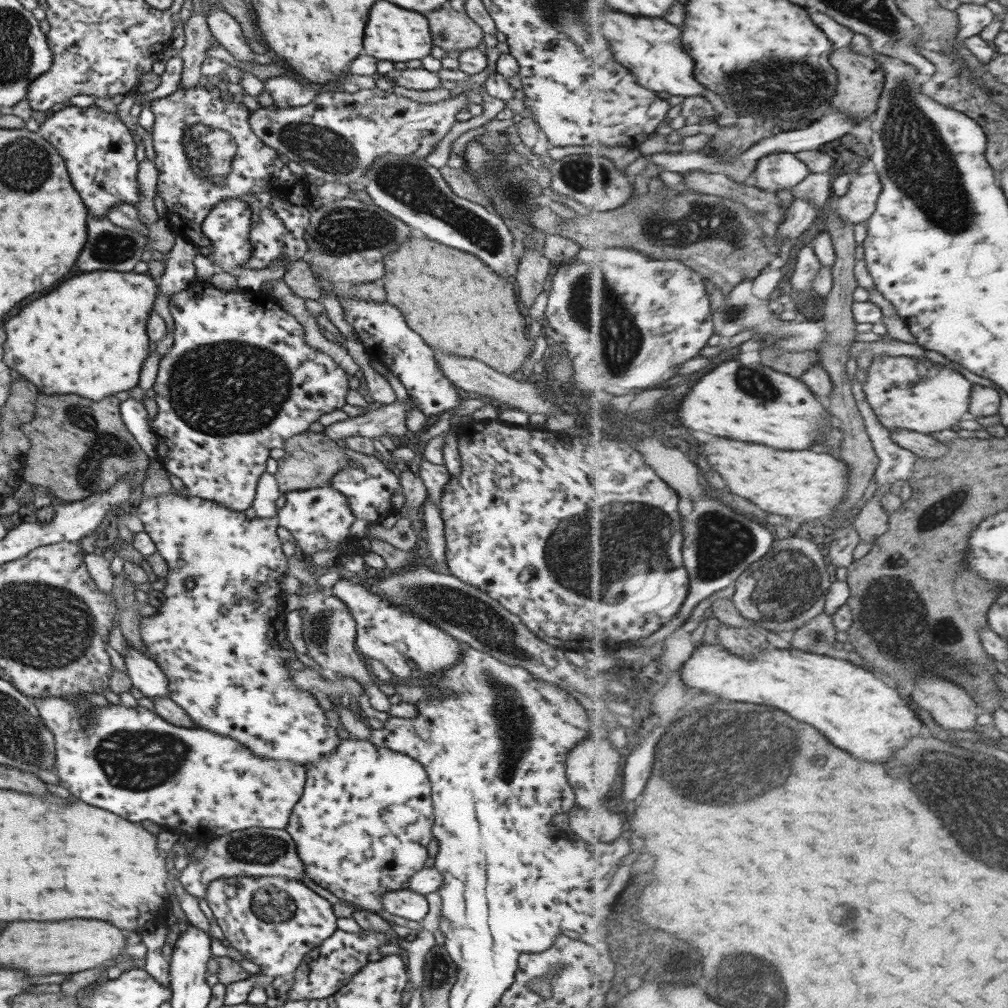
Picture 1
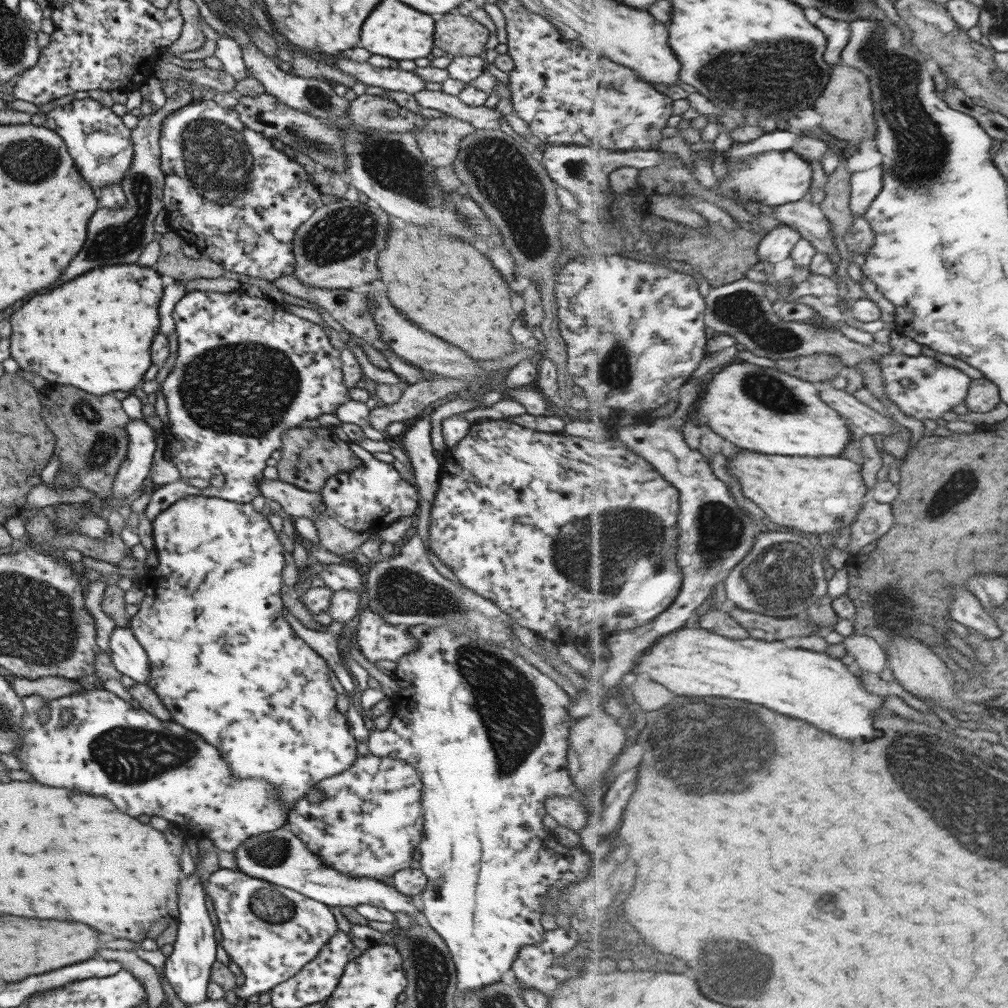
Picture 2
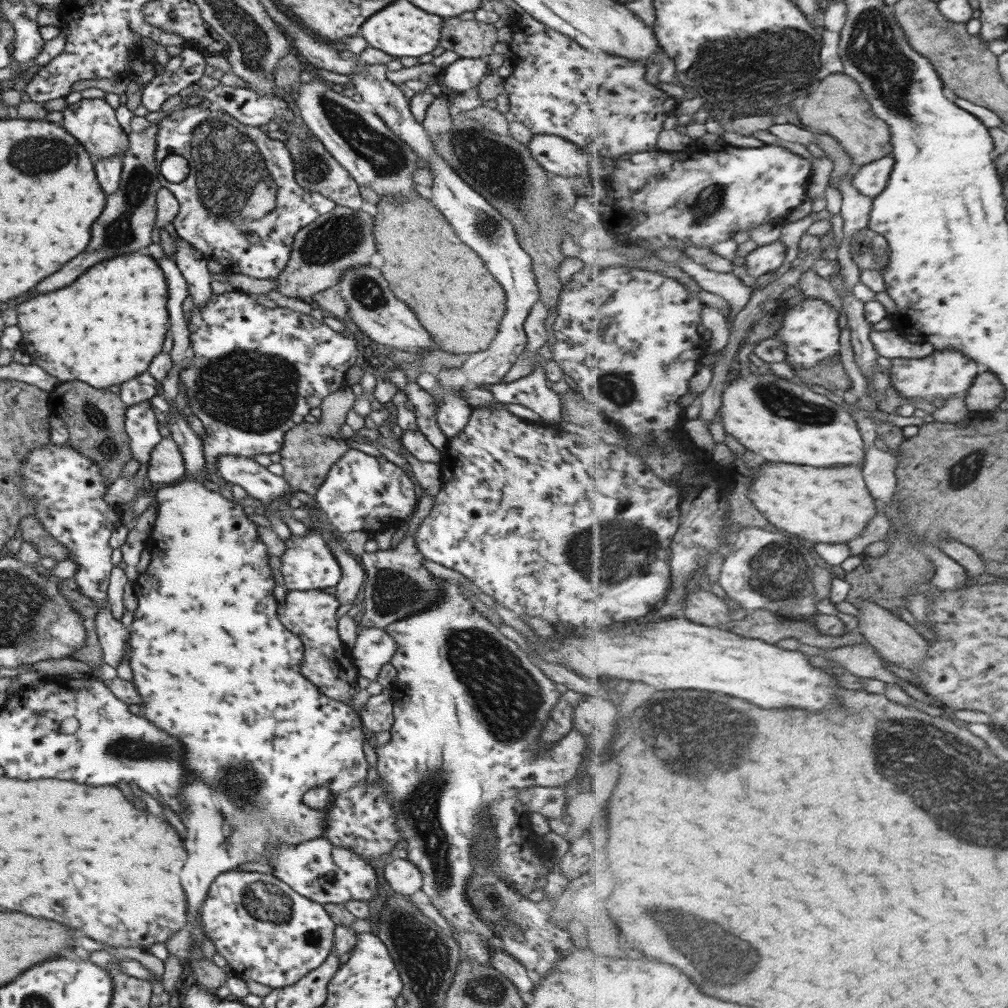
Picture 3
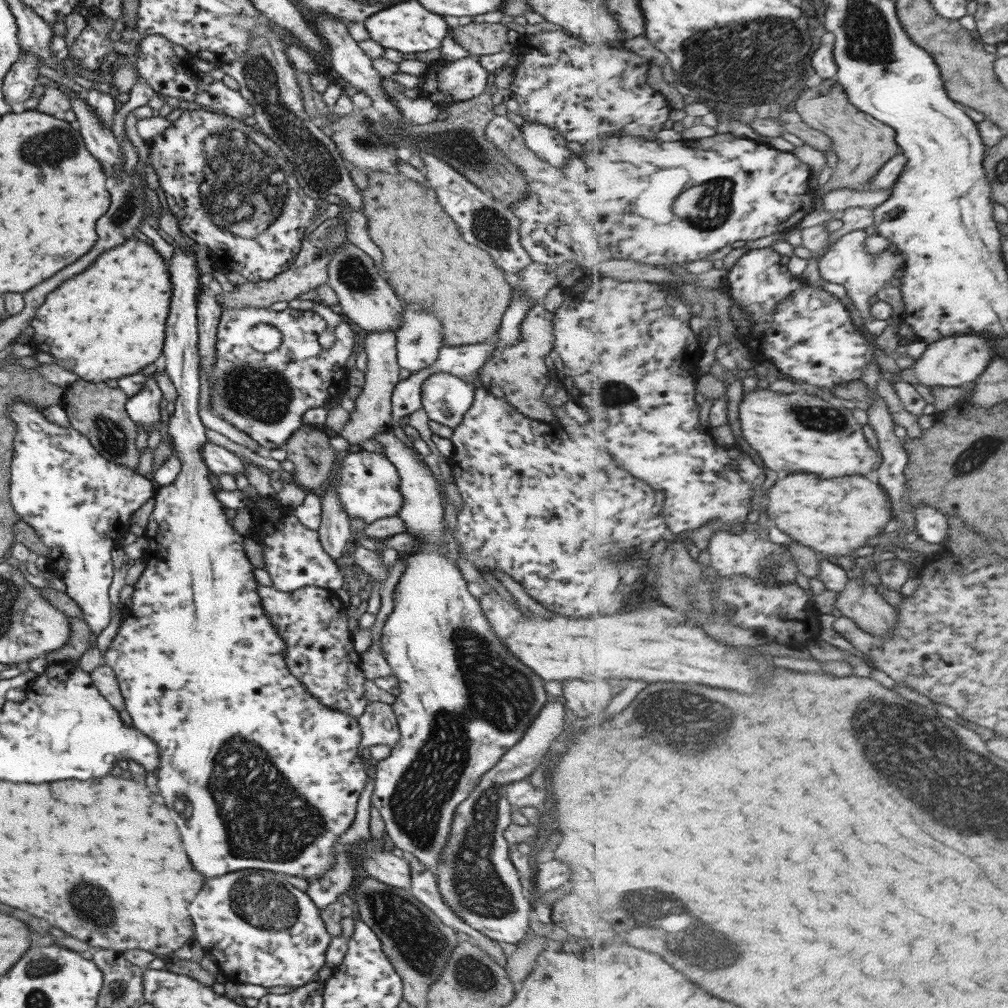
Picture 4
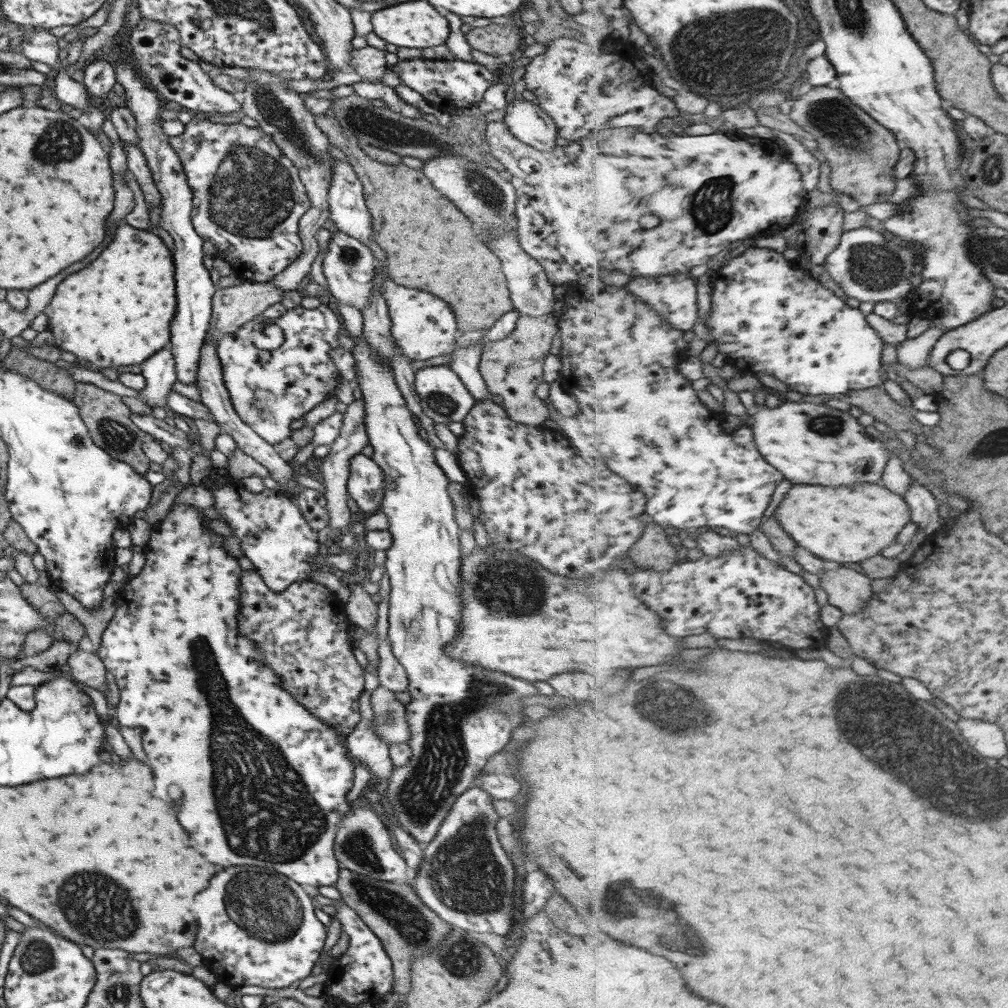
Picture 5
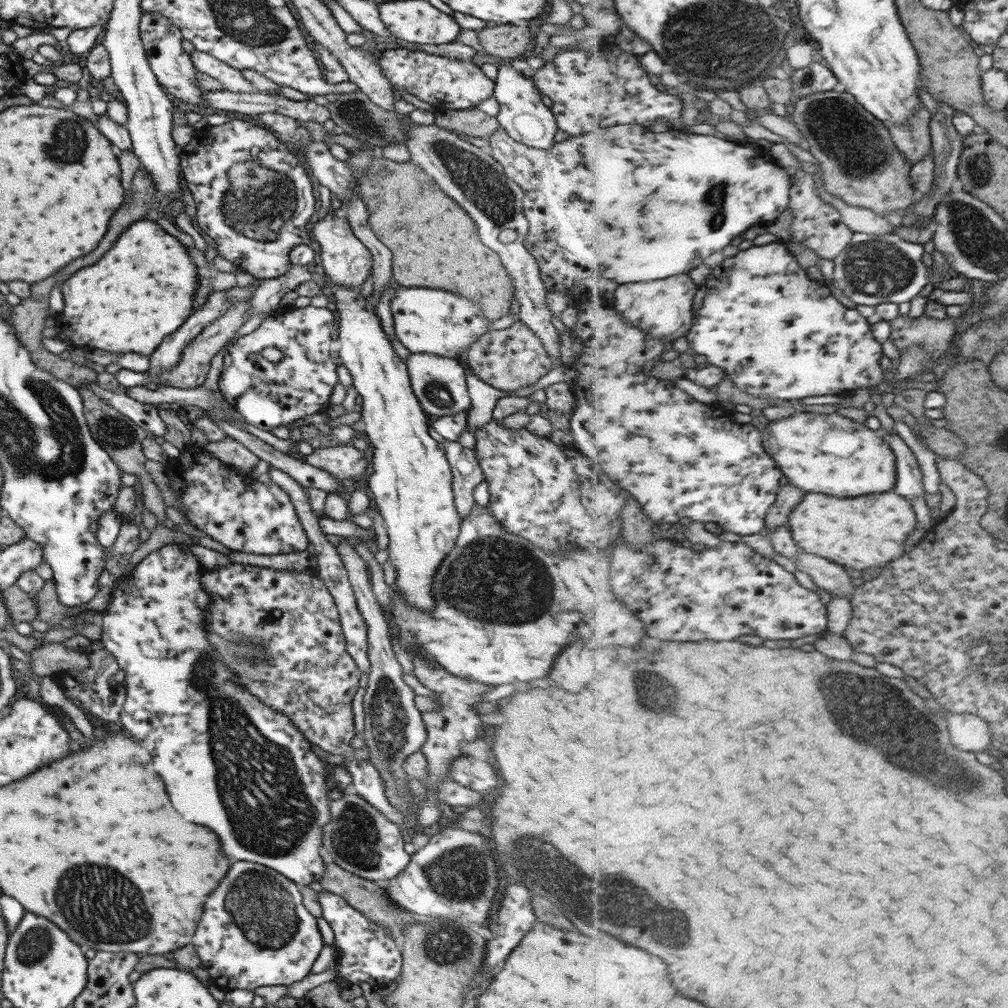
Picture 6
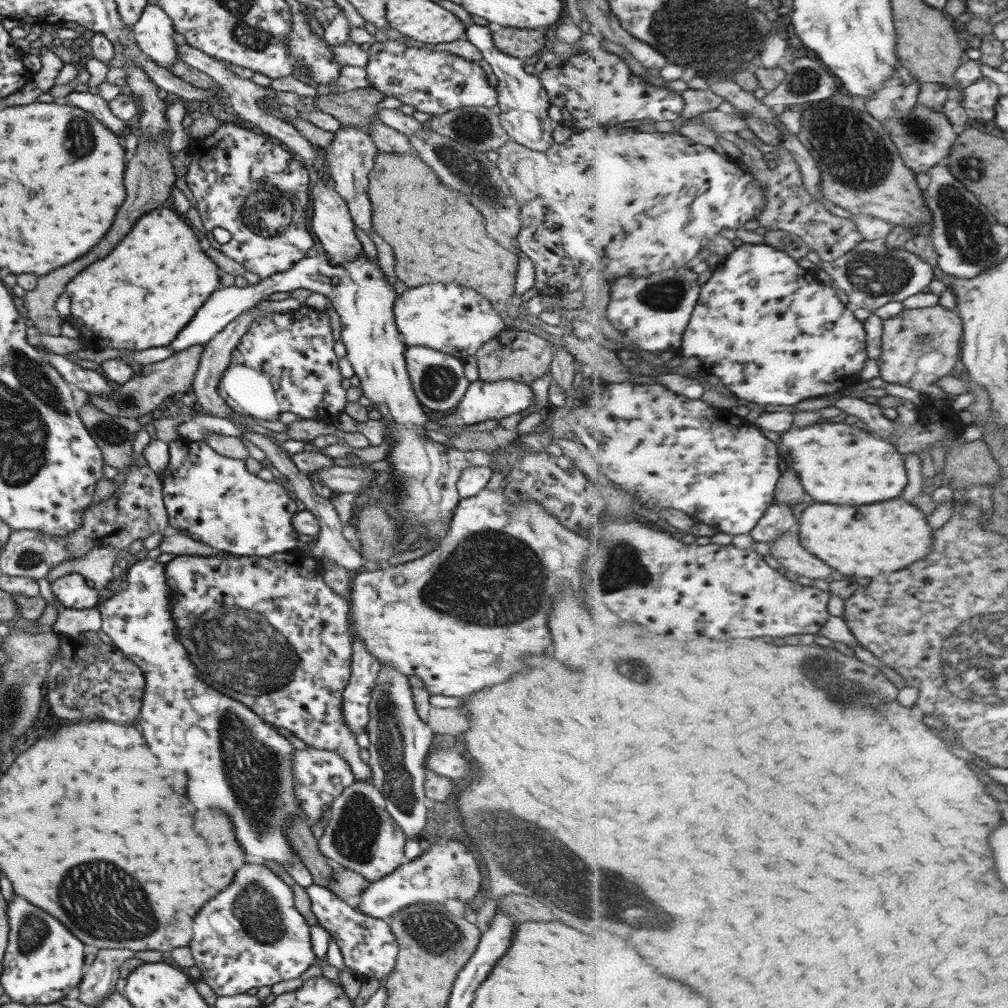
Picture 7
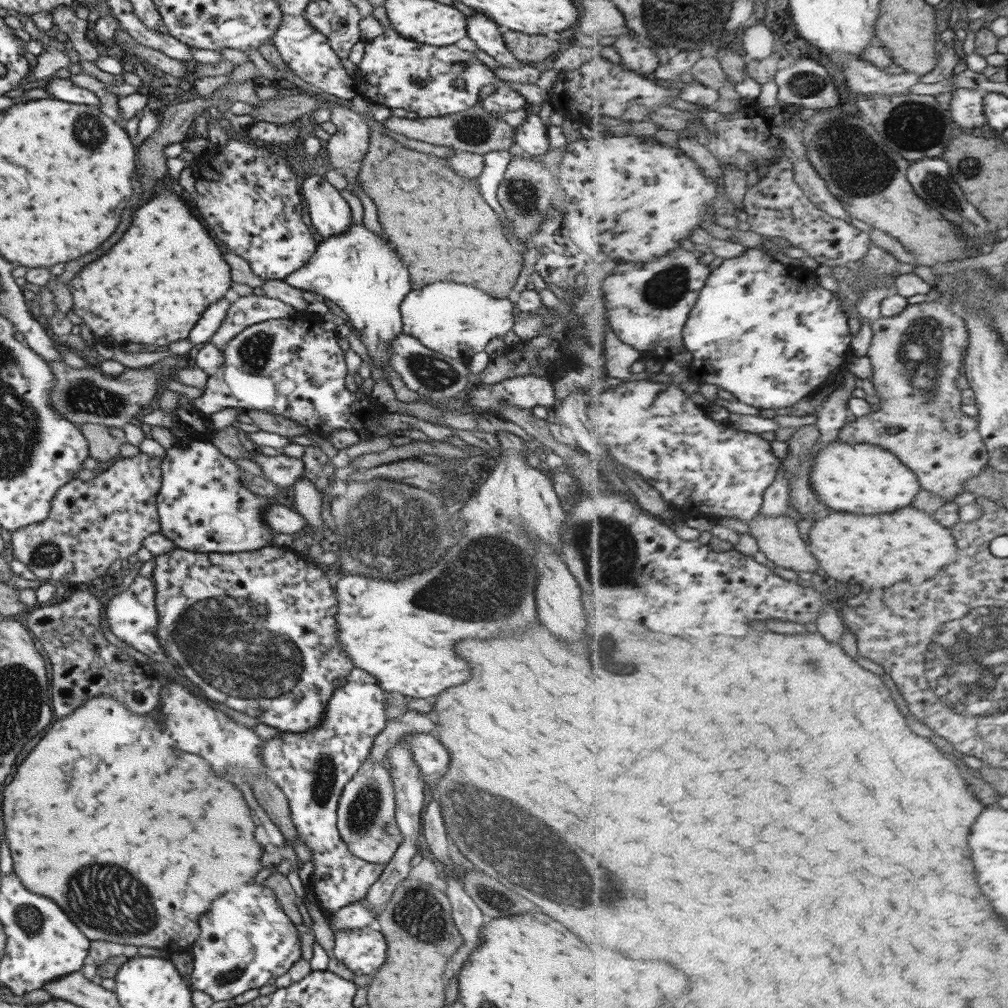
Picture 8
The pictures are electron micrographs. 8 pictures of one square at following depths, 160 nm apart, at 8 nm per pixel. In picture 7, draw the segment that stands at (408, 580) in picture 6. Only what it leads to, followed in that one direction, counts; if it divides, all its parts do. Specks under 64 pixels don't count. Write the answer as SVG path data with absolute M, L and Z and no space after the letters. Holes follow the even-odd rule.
M312 253L298 260L291 268L261 279L257 284L246 288L236 288L233 285L216 289L181 332L175 335L169 348L177 353L195 344L209 342L236 316L252 308L255 303L266 300L272 292L289 292L301 288L319 292L324 298L328 298L338 314L341 326L339 341L344 344L345 357L360 381L358 387L362 390L362 395L370 399L371 404L377 405L375 410L383 414L380 419L388 424L384 436L391 436L395 440L393 449L384 458L391 466L390 476L395 478L394 487L391 487L394 493L391 499L393 504L397 502L395 507L405 517L403 526L406 531L410 531L412 526L425 524L427 533L425 536L420 535L420 541L414 545L424 547L431 538L440 539L445 536L449 524L443 525L443 522L450 522L452 510L460 499L455 487L461 471L467 466L487 467L494 456L477 449L457 450L434 442L424 435L426 429L423 425L428 419L413 392L403 357L405 347L392 311L398 294L391 284L385 282L383 275L378 261L371 261L365 255L357 255L352 261L333 265L325 253Z

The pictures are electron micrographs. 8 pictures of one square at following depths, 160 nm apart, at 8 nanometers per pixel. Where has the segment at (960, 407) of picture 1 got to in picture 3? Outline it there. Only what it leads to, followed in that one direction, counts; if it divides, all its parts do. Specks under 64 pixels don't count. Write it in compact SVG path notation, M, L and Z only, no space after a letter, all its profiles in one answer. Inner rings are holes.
M936 349L927 358L905 359L897 358L890 360L892 373L892 387L899 393L903 401L911 399L923 399L929 403L933 400L945 400L959 393L968 392L972 383L978 378L983 368L971 358L967 358L964 352L957 349Z

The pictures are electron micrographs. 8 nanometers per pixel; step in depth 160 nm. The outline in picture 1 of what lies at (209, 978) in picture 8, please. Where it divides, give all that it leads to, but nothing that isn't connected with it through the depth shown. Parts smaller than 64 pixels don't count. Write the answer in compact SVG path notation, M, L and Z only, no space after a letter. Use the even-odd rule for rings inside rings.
M280 876L219 877L207 883L204 899L215 918L215 924L221 929L229 946L240 952L247 962L253 962L259 966L259 972L251 975L247 980L225 986L223 1005L227 1006L245 1003L247 994L254 986L264 988L277 976L291 976L306 952L319 946L336 929L336 916L333 914L331 904L326 899L317 895L302 882L287 880ZM225 884L235 886L235 897L229 898L223 893Z

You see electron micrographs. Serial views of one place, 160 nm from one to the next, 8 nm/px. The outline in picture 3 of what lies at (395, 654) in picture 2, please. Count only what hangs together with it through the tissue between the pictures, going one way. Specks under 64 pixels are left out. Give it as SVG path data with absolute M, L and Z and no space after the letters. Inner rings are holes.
M359 628L350 651L356 671L369 681L375 680L377 673L396 649L396 642L381 628Z

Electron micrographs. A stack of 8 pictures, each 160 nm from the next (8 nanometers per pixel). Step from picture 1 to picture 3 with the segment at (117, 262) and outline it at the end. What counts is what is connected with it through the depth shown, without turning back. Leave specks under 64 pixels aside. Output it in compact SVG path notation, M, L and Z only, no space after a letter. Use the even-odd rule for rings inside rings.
M150 124L143 132L131 132L127 135L128 147L122 156L119 184L111 194L104 197L105 202L101 214L103 218L99 216L99 220L95 220L95 224L91 226L91 240L85 252L77 256L79 262L67 262L61 270L57 270L55 274L39 282L33 288L33 294L27 292L23 300L71 284L79 274L91 268L97 260L107 260L117 254L142 252L151 244L150 234L154 228L156 210L155 192L161 187L158 183L159 170L154 159L156 132L159 130L156 124ZM101 222L103 222L103 230L101 230Z

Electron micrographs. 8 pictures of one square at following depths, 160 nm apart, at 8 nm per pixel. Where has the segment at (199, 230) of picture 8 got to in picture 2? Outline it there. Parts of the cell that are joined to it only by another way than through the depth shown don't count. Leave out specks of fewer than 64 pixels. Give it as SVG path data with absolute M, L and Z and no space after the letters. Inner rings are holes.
M115 264L89 270L47 294L33 296L9 316L9 357L15 360L21 371L35 372L49 384L69 384L95 396L107 395L115 390L135 391L145 370L151 366L149 346L159 326L157 304L162 293L160 274L147 266Z

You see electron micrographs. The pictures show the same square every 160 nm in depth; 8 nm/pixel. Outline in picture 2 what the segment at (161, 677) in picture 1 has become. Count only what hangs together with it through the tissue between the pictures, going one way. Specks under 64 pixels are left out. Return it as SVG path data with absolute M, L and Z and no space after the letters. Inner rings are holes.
M113 627L108 640L111 664L120 672L132 678L135 683L148 681L148 660L143 648L127 627Z

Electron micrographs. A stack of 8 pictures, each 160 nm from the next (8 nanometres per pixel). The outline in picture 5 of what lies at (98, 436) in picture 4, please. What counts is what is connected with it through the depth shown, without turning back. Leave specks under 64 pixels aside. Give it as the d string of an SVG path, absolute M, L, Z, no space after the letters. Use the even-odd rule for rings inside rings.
M76 382L71 399L78 408L79 416L95 446L102 448L113 460L128 464L139 475L143 475L148 470L150 460L141 450L142 441L148 437L131 422L131 412L119 395L91 383Z

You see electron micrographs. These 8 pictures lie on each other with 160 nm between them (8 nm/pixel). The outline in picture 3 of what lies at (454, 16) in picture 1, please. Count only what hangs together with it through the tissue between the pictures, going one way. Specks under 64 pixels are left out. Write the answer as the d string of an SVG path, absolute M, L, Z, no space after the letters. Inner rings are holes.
M447 18L441 26L438 42L441 48L451 50L461 58L484 58L492 53L491 48L497 42L497 30L474 19Z

